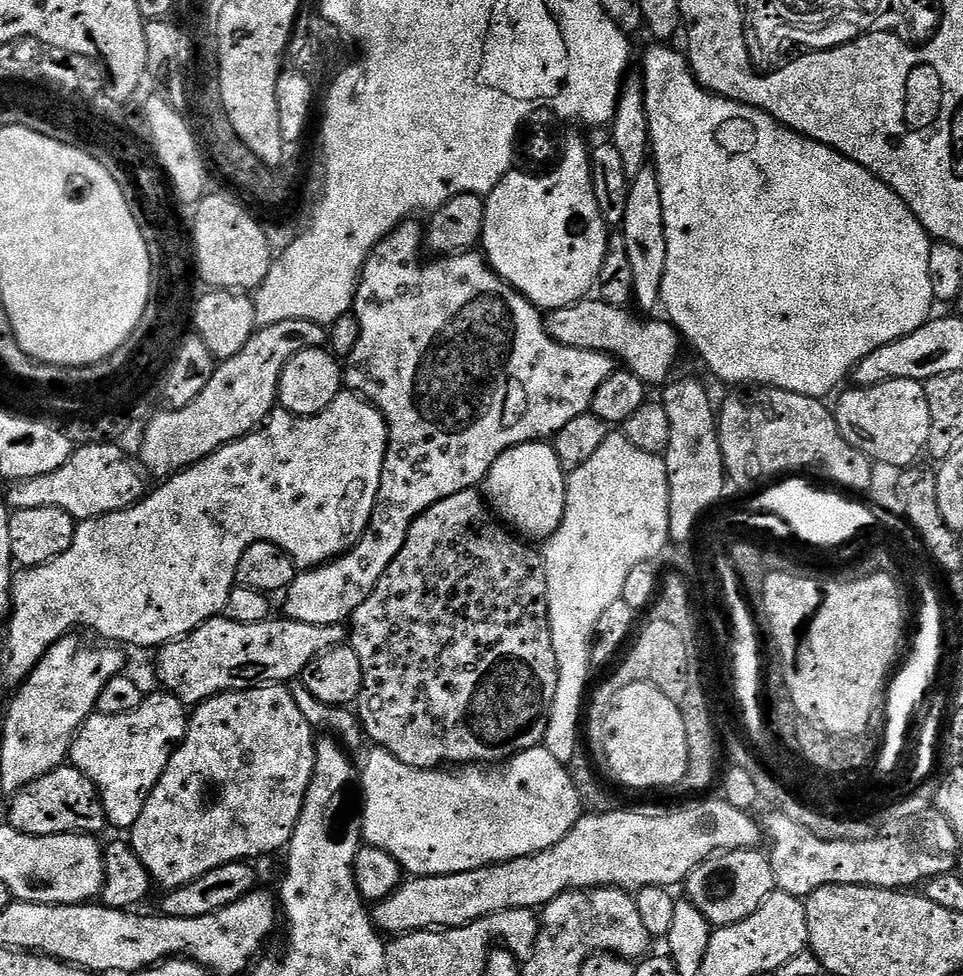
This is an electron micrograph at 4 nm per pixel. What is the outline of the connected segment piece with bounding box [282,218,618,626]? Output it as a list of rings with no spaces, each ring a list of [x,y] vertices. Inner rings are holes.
[[[409,218],[401,222],[394,231],[382,242],[376,244],[376,248],[368,256],[364,269],[360,272],[360,281],[356,287],[356,302],[354,305],[354,317],[360,327],[360,333],[356,336],[356,345],[348,356],[348,364],[343,369],[344,384],[351,391],[371,400],[384,415],[384,421],[388,427],[388,445],[386,446],[386,458],[382,462],[382,478],[378,486],[378,498],[374,502],[372,517],[368,523],[368,529],[360,535],[360,541],[349,552],[343,552],[327,564],[321,564],[319,568],[309,568],[297,571],[294,582],[283,593],[283,615],[289,620],[306,622],[310,626],[330,626],[331,624],[344,624],[351,621],[354,610],[366,602],[366,598],[378,586],[378,578],[386,574],[386,566],[398,558],[398,550],[402,550],[402,542],[406,542],[406,534],[410,526],[421,516],[427,508],[434,506],[442,498],[450,498],[450,494],[458,494],[467,488],[475,489],[483,485],[488,476],[490,466],[494,466],[501,454],[519,444],[531,444],[544,442],[555,437],[566,422],[578,418],[578,414],[589,411],[594,402],[594,394],[598,394],[598,386],[610,378],[610,374],[617,371],[618,364],[607,352],[591,352],[590,350],[578,350],[577,348],[561,348],[558,341],[548,334],[545,317],[541,309],[531,304],[526,297],[521,296],[511,284],[507,284],[489,265],[487,259],[479,251],[469,250],[459,254],[448,254],[443,258],[432,258],[429,264],[424,264],[420,257],[420,244],[422,248],[422,228],[416,225],[415,219]]]

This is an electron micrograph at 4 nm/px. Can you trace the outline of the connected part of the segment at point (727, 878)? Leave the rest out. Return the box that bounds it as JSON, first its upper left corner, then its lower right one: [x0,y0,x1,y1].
[686,848,777,928]

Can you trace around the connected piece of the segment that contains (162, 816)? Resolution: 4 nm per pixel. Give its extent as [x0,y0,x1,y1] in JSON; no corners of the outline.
[130,684,316,890]

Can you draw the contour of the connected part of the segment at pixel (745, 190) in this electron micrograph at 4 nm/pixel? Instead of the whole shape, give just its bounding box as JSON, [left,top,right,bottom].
[642,42,934,398]

